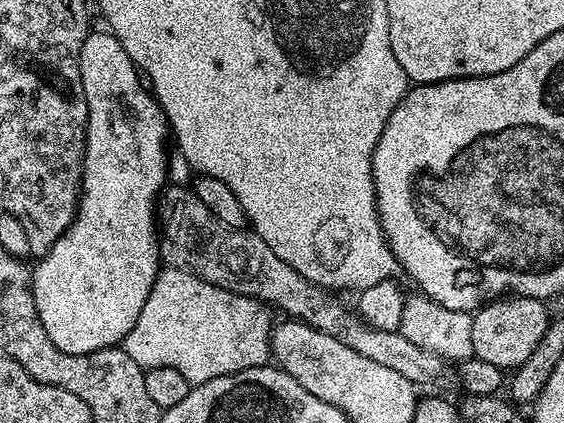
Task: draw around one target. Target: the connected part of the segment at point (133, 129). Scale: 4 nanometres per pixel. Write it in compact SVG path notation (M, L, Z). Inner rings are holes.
M107 30L89 31L84 39L82 54L80 55L80 73L82 74L82 90L86 94L86 106L88 107L88 125L86 126L86 138L84 139L84 172L80 175L80 202L76 205L76 217L72 219L72 224L64 232L63 236L50 246L50 250L45 256L39 257L35 261L32 273L32 293L34 302L38 310L38 318L50 334L50 342L58 346L66 354L82 354L89 356L92 352L97 352L103 348L115 348L134 330L134 322L138 322L138 314L142 314L142 306L146 306L146 298L156 281L156 275L162 271L162 261L160 258L160 237L158 235L158 201L166 187L164 179L168 176L168 152L164 149L164 143L169 143L170 129L168 119L164 116L164 111L160 109L160 103L146 87L141 73L138 71L130 54L122 50L118 38Z

